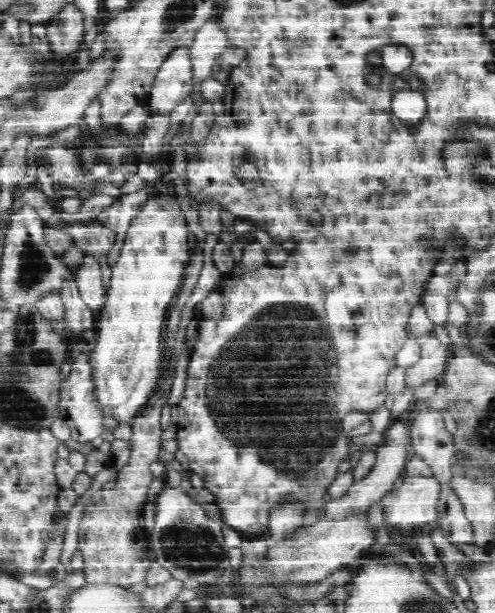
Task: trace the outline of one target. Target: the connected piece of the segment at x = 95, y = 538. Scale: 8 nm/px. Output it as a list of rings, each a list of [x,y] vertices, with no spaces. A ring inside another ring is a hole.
[[[173,297],[173,304],[169,310],[167,320],[167,344],[170,349],[169,366],[167,366],[166,377],[159,380],[159,389],[162,391],[160,397],[155,398],[152,406],[144,409],[141,415],[132,421],[132,436],[130,443],[132,450],[129,454],[127,464],[118,471],[116,484],[113,489],[101,488],[91,493],[85,502],[82,512],[80,528],[78,530],[78,547],[84,557],[86,581],[97,583],[97,581],[107,581],[107,583],[118,583],[118,585],[129,586],[145,580],[147,571],[151,567],[148,560],[149,553],[148,538],[149,534],[139,525],[139,516],[143,507],[147,503],[147,491],[153,483],[153,474],[149,470],[149,465],[153,461],[158,461],[160,451],[161,426],[159,419],[163,404],[166,403],[173,385],[175,368],[177,365],[174,354],[174,345],[178,324],[181,321],[182,310],[185,305],[176,303],[177,297]]]

